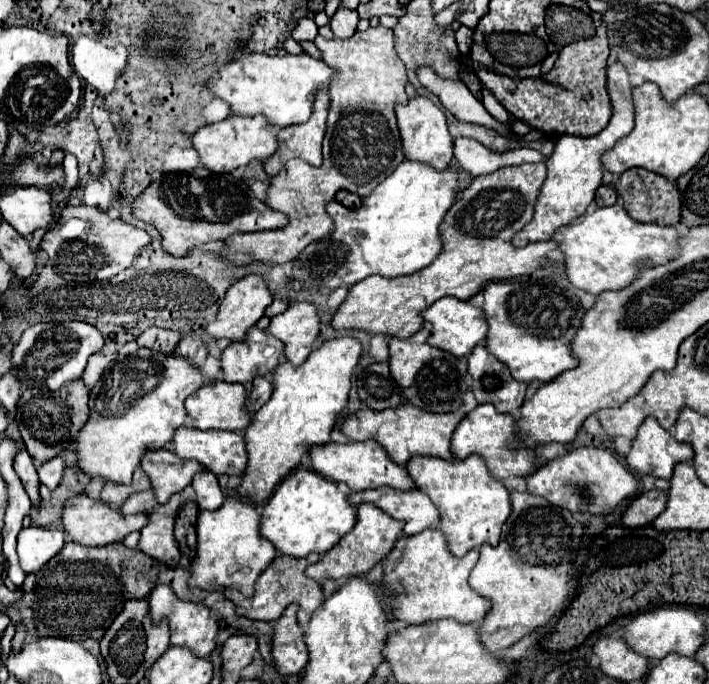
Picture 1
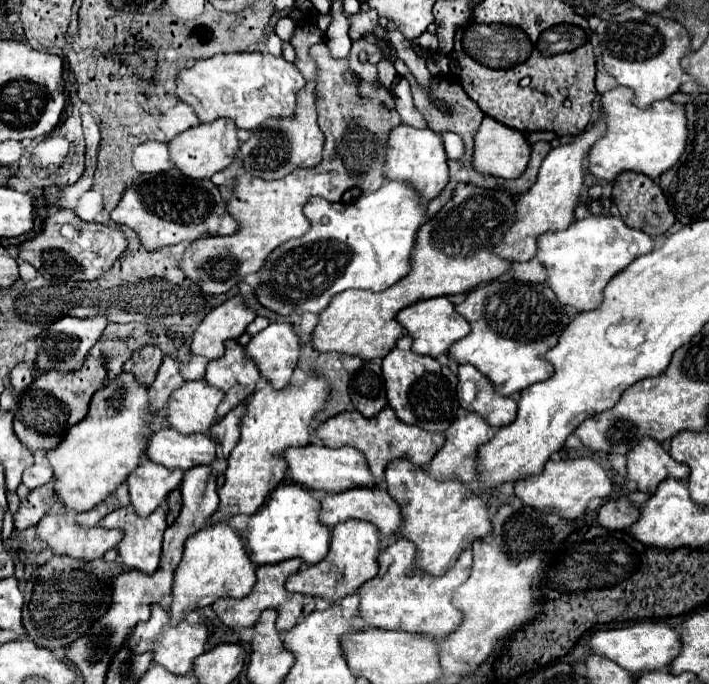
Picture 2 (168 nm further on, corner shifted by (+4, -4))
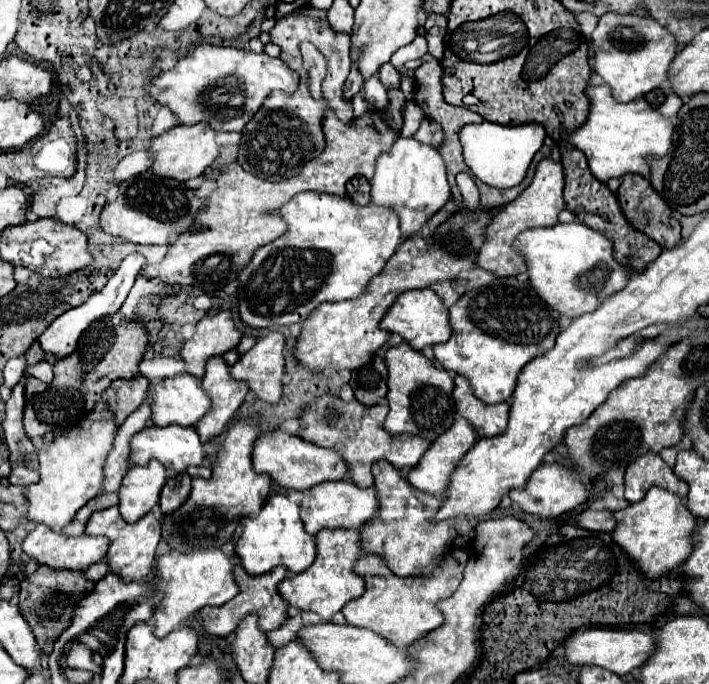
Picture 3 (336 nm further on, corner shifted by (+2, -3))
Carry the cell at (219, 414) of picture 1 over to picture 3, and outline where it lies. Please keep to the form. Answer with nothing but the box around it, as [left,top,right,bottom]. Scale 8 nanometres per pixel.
[149,374,211,426]

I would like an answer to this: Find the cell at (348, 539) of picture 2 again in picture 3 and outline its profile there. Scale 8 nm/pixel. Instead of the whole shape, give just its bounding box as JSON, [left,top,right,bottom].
[279,530,365,620]

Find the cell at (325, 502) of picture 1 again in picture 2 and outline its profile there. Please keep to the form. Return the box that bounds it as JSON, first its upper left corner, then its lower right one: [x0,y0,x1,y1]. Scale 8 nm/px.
[247,483,333,565]

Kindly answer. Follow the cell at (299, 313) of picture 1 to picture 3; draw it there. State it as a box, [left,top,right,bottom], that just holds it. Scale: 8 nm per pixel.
[229,332,285,404]

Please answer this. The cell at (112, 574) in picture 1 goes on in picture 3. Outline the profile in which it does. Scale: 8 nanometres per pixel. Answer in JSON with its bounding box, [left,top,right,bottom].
[19,566,95,654]

